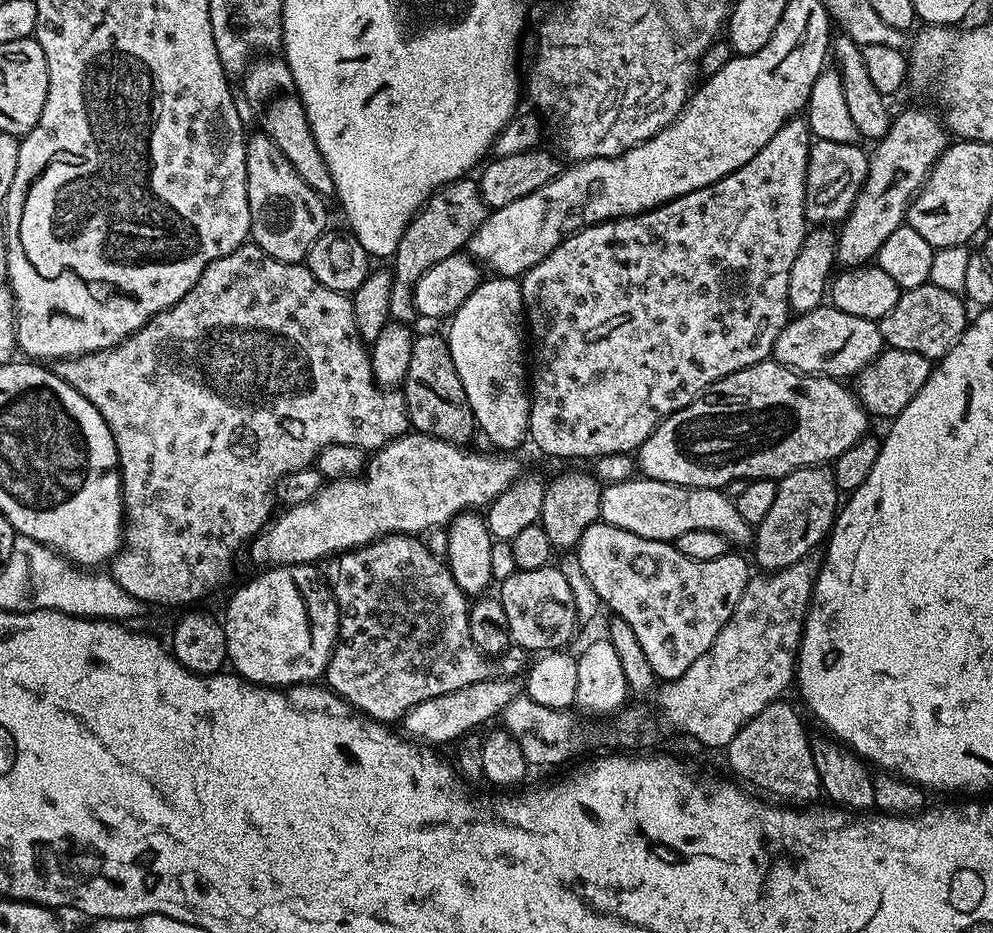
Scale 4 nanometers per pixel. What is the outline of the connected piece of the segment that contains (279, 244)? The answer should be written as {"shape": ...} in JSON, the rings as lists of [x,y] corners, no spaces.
{"shape":[[[263,134],[249,135],[246,140],[246,174],[248,175],[248,201],[250,202],[250,218],[252,219],[251,239],[270,258],[278,258],[287,264],[299,264],[307,261],[310,246],[329,227],[328,212],[324,209],[325,197],[319,196],[302,178],[298,178],[298,170],[290,166],[286,154],[274,146],[269,136]]]}

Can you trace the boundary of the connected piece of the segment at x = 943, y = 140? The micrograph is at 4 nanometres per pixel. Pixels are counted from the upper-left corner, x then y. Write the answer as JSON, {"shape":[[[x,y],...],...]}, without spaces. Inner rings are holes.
{"shape":[[[908,108],[905,112],[896,112],[892,117],[892,124],[888,127],[888,132],[875,141],[868,158],[868,174],[864,179],[862,190],[858,194],[855,206],[850,210],[850,214],[838,228],[836,237],[836,258],[845,269],[853,269],[857,266],[867,265],[875,257],[876,252],[898,230],[906,220],[908,215],[908,205],[920,191],[928,175],[932,173],[932,166],[938,162],[938,158],[950,143],[949,133],[946,131],[941,117],[932,112],[927,112],[924,108]]]}

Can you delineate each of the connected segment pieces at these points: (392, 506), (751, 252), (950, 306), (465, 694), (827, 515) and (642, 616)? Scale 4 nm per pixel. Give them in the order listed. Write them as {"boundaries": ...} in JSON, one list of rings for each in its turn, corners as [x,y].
{"boundaries":[[[[409,430],[404,435],[398,437],[385,444],[383,448],[377,448],[371,453],[370,459],[367,461],[363,472],[358,476],[348,476],[345,480],[330,480],[325,483],[318,494],[314,494],[312,500],[307,500],[301,504],[291,505],[284,513],[277,515],[275,519],[269,523],[268,527],[251,541],[252,556],[258,563],[264,564],[260,566],[279,566],[281,564],[316,564],[317,562],[327,561],[329,558],[342,553],[350,552],[354,548],[361,548],[364,544],[372,544],[376,540],[382,539],[384,536],[394,536],[397,534],[423,534],[429,532],[431,528],[442,528],[451,524],[455,516],[461,516],[464,512],[483,509],[491,504],[494,498],[498,498],[498,494],[502,494],[504,490],[510,487],[521,475],[522,469],[520,464],[515,460],[512,454],[492,454],[496,456],[487,456],[484,452],[471,452],[471,447],[461,446],[459,444],[451,444],[445,440],[439,440],[433,436],[427,436],[415,430]]],[[[790,119],[782,126],[782,130],[778,130],[778,134],[774,134],[774,138],[770,138],[770,142],[766,142],[766,146],[762,146],[762,150],[758,150],[758,154],[754,154],[754,158],[750,158],[750,162],[746,162],[746,166],[734,170],[726,178],[722,178],[718,182],[714,182],[702,190],[694,190],[690,194],[682,194],[678,198],[674,198],[662,206],[651,208],[648,212],[640,212],[637,216],[623,216],[620,220],[604,220],[600,224],[589,224],[581,227],[579,230],[576,230],[580,232],[573,231],[571,234],[565,235],[564,239],[560,241],[560,244],[550,255],[546,258],[542,258],[542,262],[538,262],[530,271],[524,273],[520,280],[520,289],[522,290],[522,298],[524,299],[526,328],[530,333],[530,399],[532,401],[532,409],[530,410],[530,418],[528,419],[528,431],[530,433],[531,443],[536,443],[548,456],[565,456],[568,460],[574,459],[575,456],[589,456],[589,458],[595,458],[597,456],[618,454],[619,452],[625,454],[635,453],[642,446],[642,442],[646,442],[646,438],[650,438],[652,431],[670,414],[674,414],[678,410],[690,406],[694,401],[701,399],[701,397],[722,378],[726,378],[730,374],[734,374],[746,366],[754,366],[758,362],[762,362],[771,357],[774,342],[790,319],[790,309],[788,307],[790,266],[794,266],[794,258],[798,258],[798,250],[802,250],[804,234],[810,227],[810,221],[806,211],[806,201],[808,199],[808,195],[806,194],[806,182],[808,181],[809,147],[810,133],[807,119]]],[[[931,282],[917,288],[905,288],[898,302],[878,323],[885,345],[910,354],[922,354],[927,360],[941,360],[962,338],[970,323],[970,312],[964,309],[965,301],[950,290],[942,290]]],[[[489,678],[479,680],[470,686],[462,686],[462,690],[454,690],[450,694],[442,694],[438,698],[426,698],[426,702],[418,702],[402,718],[403,731],[411,739],[429,746],[441,746],[459,741],[468,733],[480,730],[487,720],[492,720],[503,713],[504,708],[514,697],[521,695],[520,688],[512,678]]],[[[831,467],[799,468],[781,476],[770,514],[766,514],[766,518],[762,518],[762,522],[754,528],[754,549],[757,562],[764,567],[761,569],[771,574],[781,568],[794,566],[800,560],[809,559],[813,555],[812,551],[816,547],[819,549],[831,532],[841,500]]],[[[603,522],[586,526],[574,555],[601,605],[630,625],[654,674],[664,682],[686,674],[710,650],[750,579],[747,562],[735,554],[698,562],[678,554],[675,543],[642,538]]]]}

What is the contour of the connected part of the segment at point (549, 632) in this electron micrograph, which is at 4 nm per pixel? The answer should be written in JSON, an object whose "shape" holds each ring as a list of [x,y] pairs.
{"shape":[[[559,566],[538,570],[517,570],[510,578],[499,581],[498,595],[506,619],[510,621],[512,643],[522,646],[529,654],[554,652],[569,647],[578,628],[573,591]]]}

